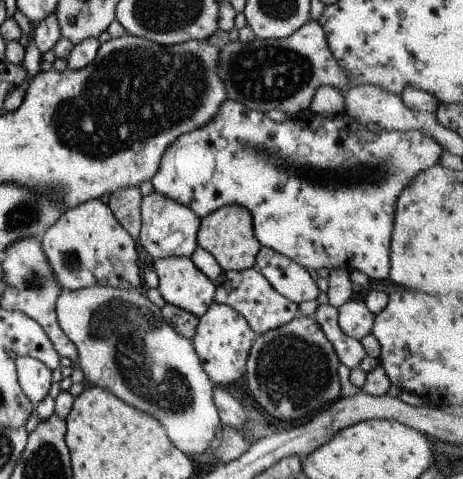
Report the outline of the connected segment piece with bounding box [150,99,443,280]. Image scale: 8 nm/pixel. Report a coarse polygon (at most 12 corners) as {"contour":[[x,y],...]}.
{"contour":[[225,99],[152,190],[244,206],[302,266],[388,278],[419,131]]}

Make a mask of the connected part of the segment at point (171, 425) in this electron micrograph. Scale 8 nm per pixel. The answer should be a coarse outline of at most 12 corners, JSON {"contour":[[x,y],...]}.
{"contour":[[142,288],[61,291],[89,384],[210,452],[214,384]]}

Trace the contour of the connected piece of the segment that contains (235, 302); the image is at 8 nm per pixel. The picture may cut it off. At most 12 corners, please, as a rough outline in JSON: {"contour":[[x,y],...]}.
{"contour":[[255,266],[222,270],[214,301],[256,335],[299,315]]}

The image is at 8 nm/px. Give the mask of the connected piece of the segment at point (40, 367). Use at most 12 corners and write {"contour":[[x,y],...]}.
{"contour":[[15,357],[21,392],[34,406],[47,395],[51,371],[35,357]]}

